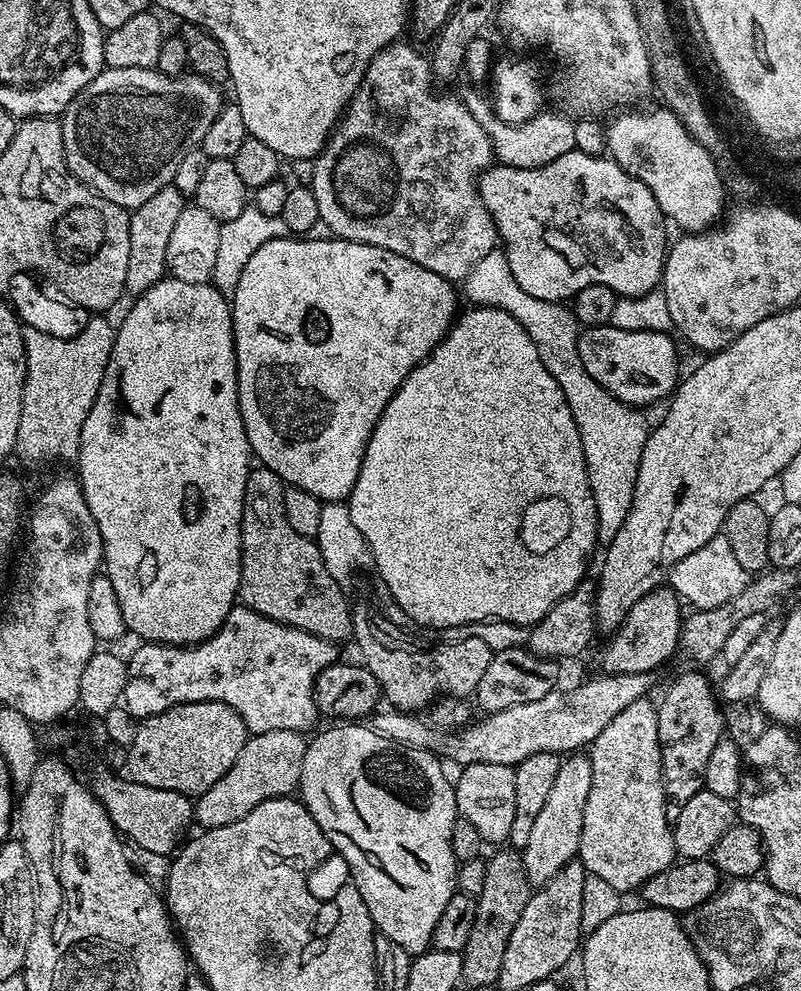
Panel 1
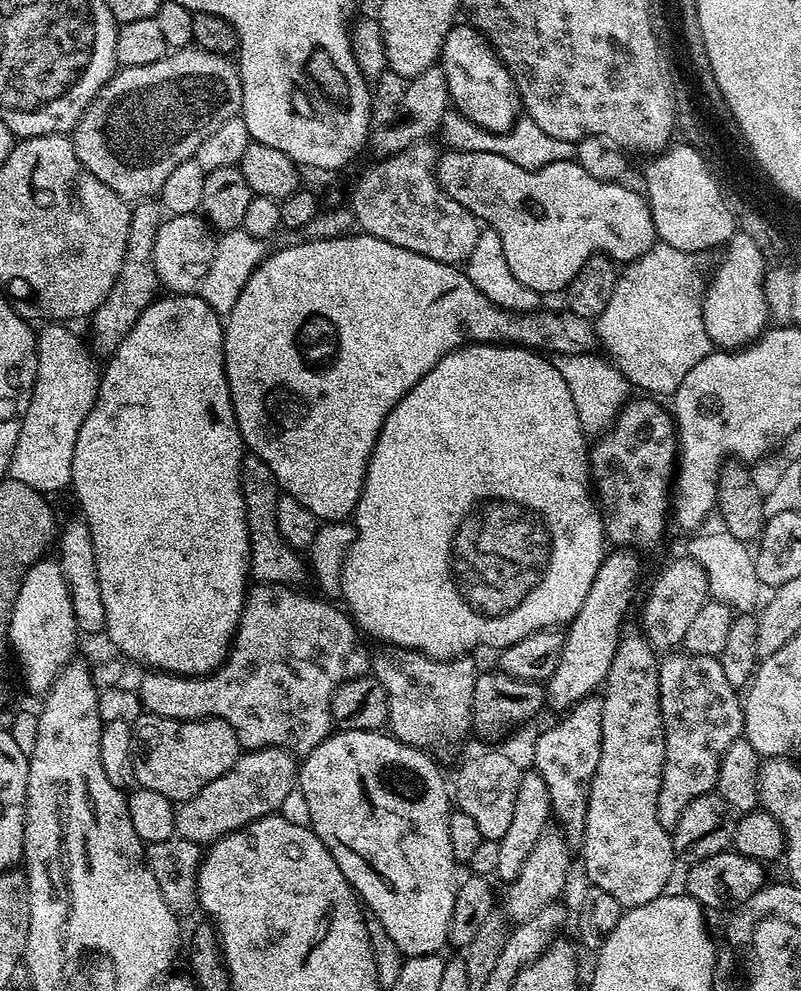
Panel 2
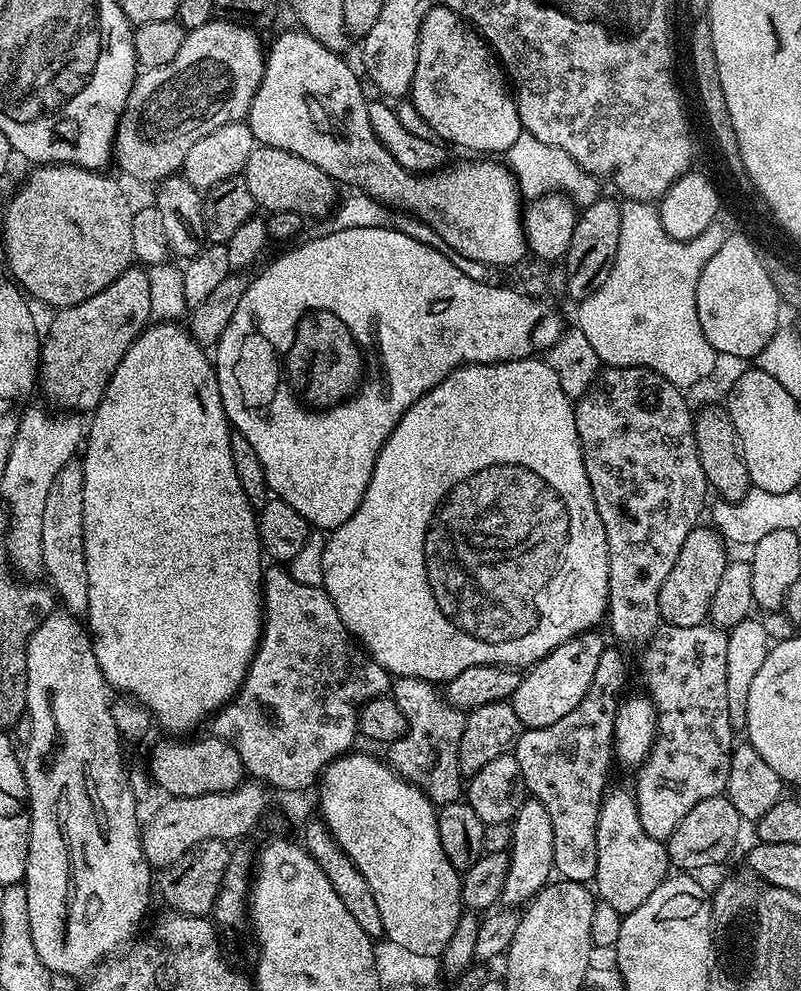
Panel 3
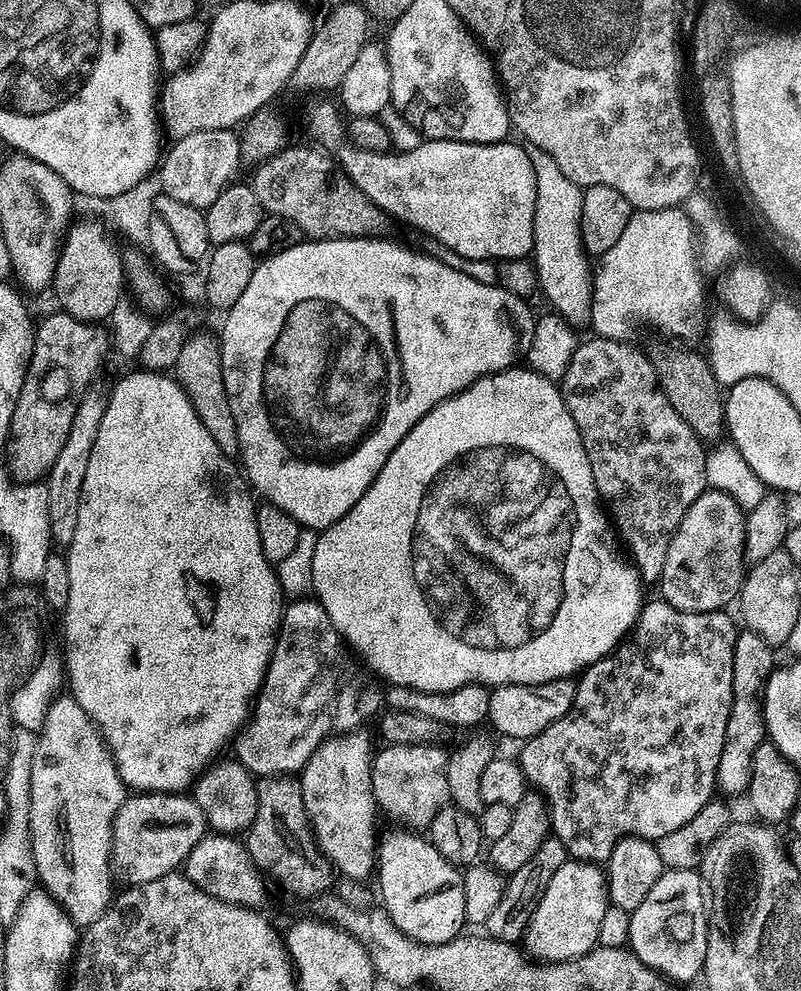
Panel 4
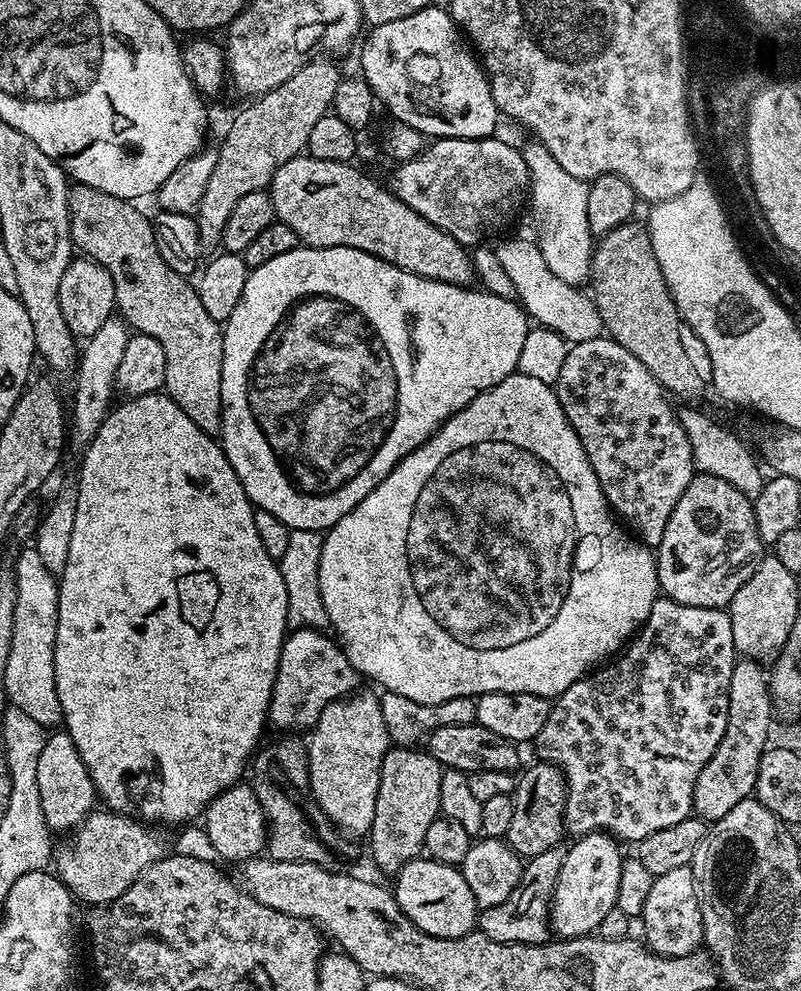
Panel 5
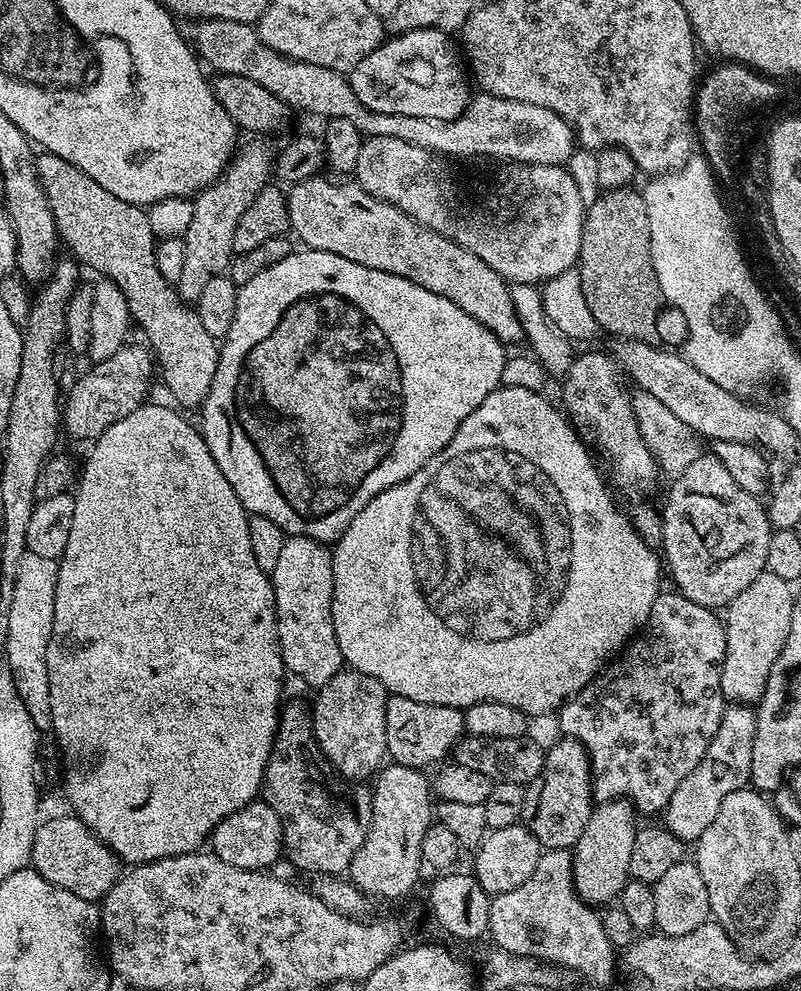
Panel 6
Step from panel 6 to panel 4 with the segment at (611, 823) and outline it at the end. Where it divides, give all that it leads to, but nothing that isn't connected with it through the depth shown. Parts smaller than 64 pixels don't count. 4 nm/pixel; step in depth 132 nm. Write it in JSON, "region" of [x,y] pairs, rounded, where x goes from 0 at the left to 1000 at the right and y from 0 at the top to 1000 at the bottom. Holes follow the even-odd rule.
{"region":[[[710,866],[674,903],[667,922],[654,939],[652,957],[665,970],[700,973],[720,969],[745,956],[747,937],[762,914],[757,880],[748,872]]]}

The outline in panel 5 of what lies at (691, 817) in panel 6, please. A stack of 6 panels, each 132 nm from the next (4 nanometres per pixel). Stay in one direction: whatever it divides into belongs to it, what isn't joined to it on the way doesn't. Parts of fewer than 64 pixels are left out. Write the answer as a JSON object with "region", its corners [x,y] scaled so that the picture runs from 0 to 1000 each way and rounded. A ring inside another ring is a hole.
{"region":[[[933,664],[920,665],[916,680],[911,680],[911,716],[906,729],[906,741],[901,741],[901,749],[896,749],[896,757],[876,773],[876,781],[871,781],[871,789],[866,793],[868,822],[880,829],[899,827],[921,809],[935,806],[944,798],[946,785],[946,769],[960,754],[959,738],[966,728],[964,698],[959,694],[960,679],[953,669]]]}

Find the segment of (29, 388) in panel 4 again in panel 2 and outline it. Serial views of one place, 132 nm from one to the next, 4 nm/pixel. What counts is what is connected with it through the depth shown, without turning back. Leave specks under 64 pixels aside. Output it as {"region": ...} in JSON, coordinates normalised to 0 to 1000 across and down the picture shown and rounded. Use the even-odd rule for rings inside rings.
{"region":[[[187,200],[171,203],[165,210],[157,256],[152,260],[152,272],[147,276],[137,297],[132,297],[132,301],[122,309],[122,313],[116,315],[112,320],[112,326],[115,326],[112,351],[121,360],[139,359],[152,345],[152,341],[157,341],[157,337],[162,337],[162,333],[167,329],[167,325],[172,325],[177,313],[186,311],[190,304],[196,302],[195,291],[199,292],[201,286],[194,276],[190,253],[192,252],[194,237],[203,220],[201,207]]]}

